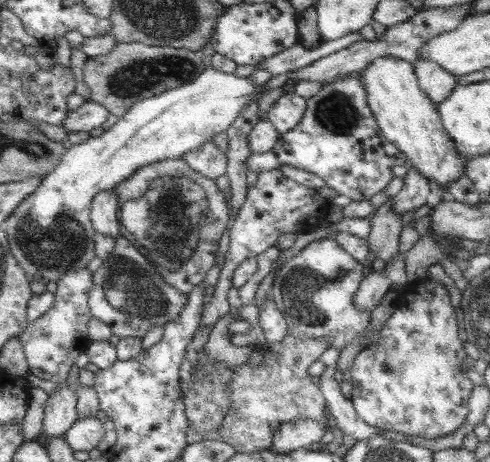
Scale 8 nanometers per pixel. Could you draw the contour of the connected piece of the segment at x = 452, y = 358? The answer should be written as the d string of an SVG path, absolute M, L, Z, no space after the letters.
M430 277L414 289L413 299L403 301L382 325L378 341L367 344L355 355L348 369L353 385L349 401L357 417L370 427L431 440L451 434L463 425L473 384L460 366L466 355L457 337L457 321L447 289L439 280Z

